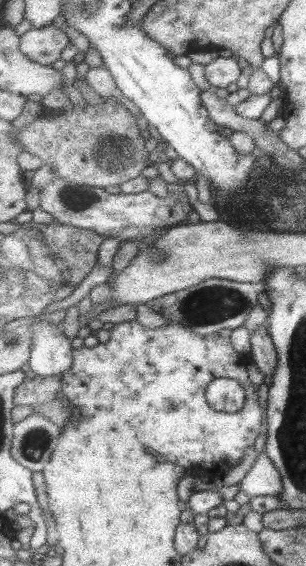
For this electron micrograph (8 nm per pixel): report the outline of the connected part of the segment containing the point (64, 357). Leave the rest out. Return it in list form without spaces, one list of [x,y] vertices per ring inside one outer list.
[[[39,321],[32,326],[35,330],[31,368],[38,375],[63,375],[73,367],[75,349],[72,339],[64,334],[60,325]]]

